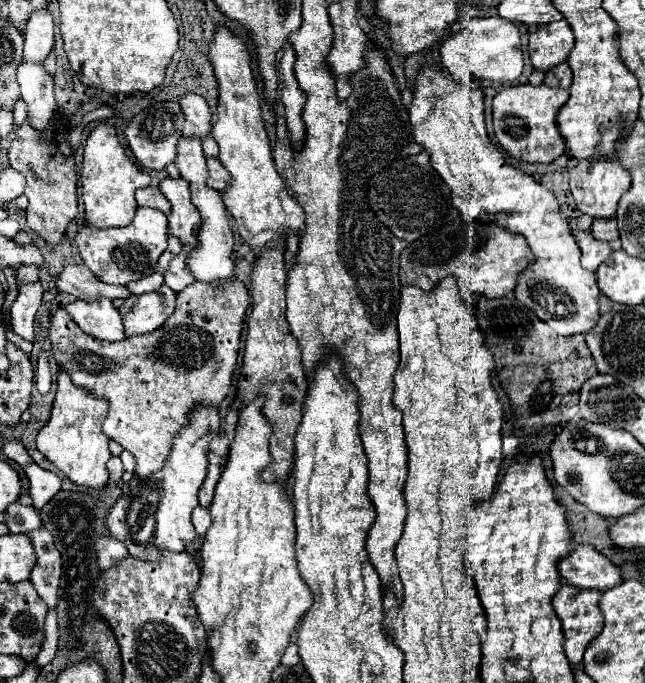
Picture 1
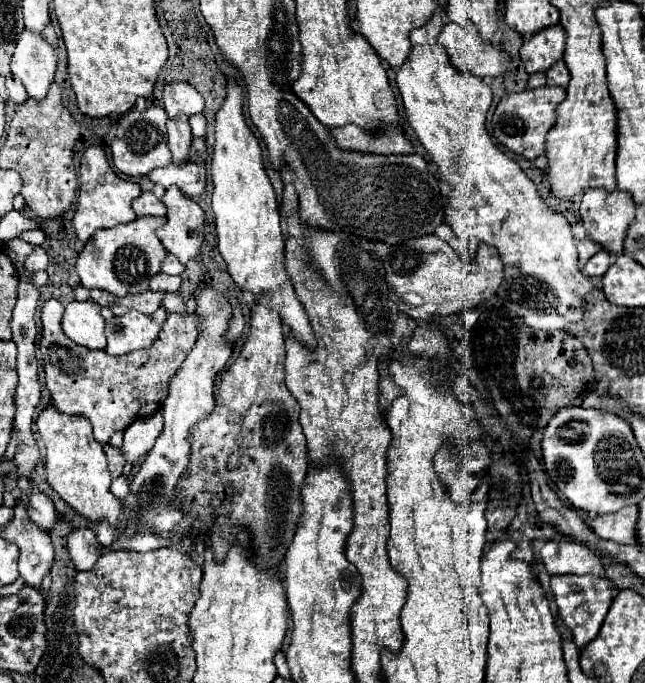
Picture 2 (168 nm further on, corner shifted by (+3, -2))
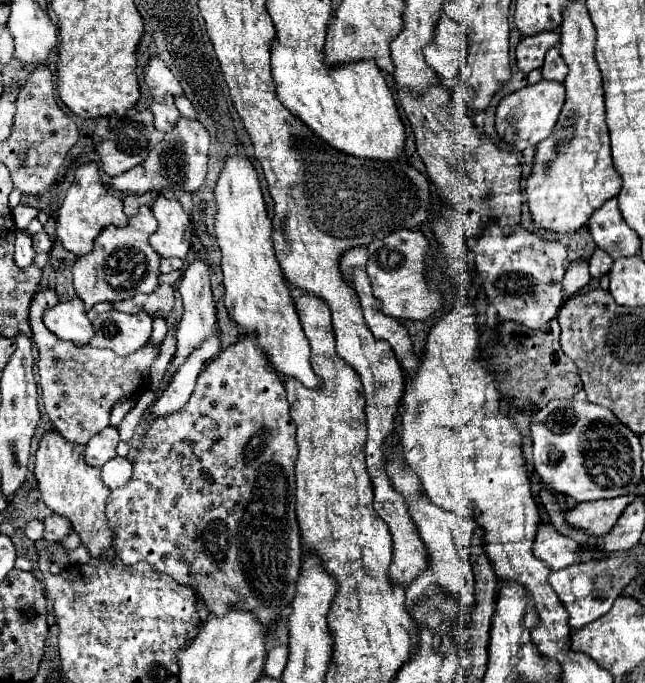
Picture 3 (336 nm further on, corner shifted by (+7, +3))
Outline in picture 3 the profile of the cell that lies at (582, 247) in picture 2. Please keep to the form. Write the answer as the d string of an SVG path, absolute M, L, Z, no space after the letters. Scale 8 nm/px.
M573 260L573 264L569 264L567 274L563 278L563 296L569 298L571 294L577 294L589 282L589 278L591 278L591 274L587 270L587 262Z

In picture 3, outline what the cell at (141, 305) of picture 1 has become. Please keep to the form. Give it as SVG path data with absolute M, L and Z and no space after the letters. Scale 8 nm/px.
M117 310L93 314L89 312L89 320L93 324L95 336L89 346L109 348L115 354L127 356L147 344L151 336L153 318L149 314L123 314Z

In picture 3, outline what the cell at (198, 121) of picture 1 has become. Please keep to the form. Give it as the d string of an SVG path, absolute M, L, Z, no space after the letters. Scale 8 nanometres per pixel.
M151 58L147 64L145 82L151 90L151 96L157 98L157 102L161 102L161 98L165 98L165 94L183 96L183 88L177 82L177 78L173 76L173 72L157 58Z

